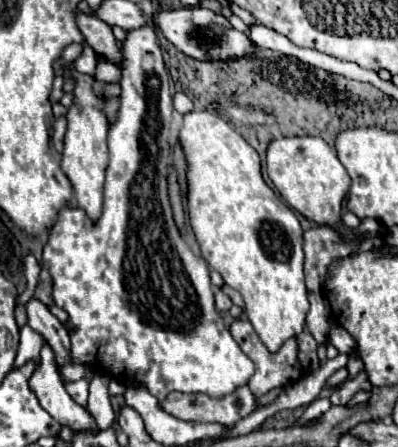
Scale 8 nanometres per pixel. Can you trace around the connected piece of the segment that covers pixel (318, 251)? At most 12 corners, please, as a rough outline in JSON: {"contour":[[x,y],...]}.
{"contour":[[326,226],[304,232],[308,292],[320,292],[328,268],[358,244]]}

